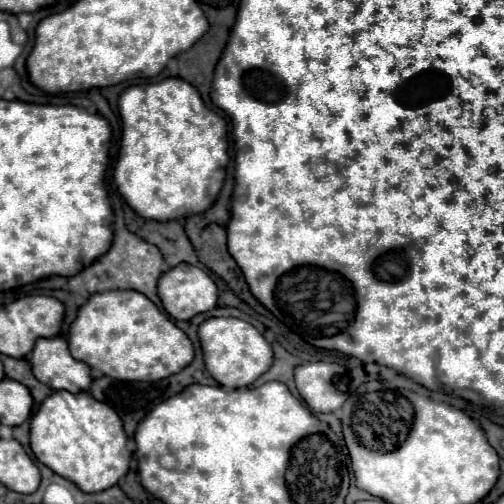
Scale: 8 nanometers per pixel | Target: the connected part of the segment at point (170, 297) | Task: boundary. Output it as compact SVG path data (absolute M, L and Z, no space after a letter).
M180 263L158 281L158 297L166 313L174 319L192 319L216 307L216 283L200 267Z

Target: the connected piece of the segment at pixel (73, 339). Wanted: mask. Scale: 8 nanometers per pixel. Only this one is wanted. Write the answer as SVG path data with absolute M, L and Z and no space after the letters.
M106 291L92 295L70 325L70 353L92 369L120 381L160 381L182 371L194 359L190 339L138 291Z

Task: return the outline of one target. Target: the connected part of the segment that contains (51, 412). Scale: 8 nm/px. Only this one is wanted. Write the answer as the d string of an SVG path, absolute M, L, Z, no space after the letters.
M54 391L30 421L30 447L36 459L76 483L84 493L114 487L128 473L132 453L126 445L128 437L118 413L110 405L96 401L88 391Z

